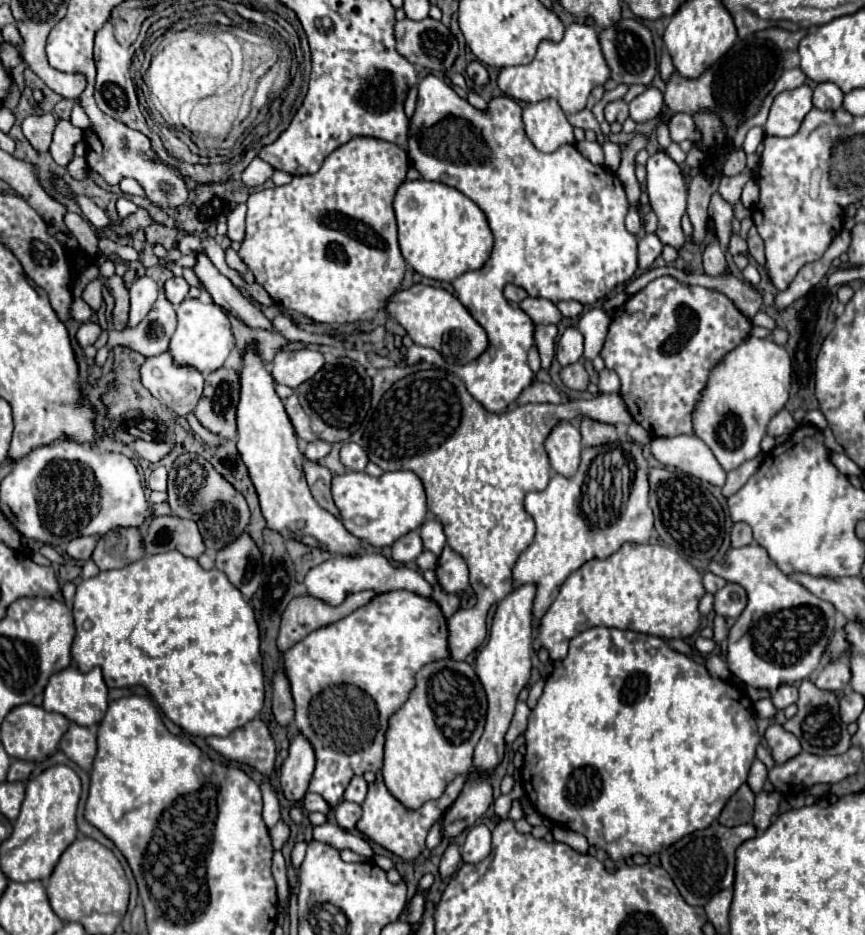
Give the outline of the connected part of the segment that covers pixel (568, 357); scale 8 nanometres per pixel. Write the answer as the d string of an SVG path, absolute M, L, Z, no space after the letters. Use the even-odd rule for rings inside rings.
M568 328L556 346L556 360L562 366L570 366L578 362L584 354L584 336L576 328Z

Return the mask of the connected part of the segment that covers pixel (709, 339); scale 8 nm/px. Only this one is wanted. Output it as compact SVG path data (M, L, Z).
M670 276L656 278L644 290L630 296L628 302L614 312L612 324L604 342L600 356L606 362L608 370L614 370L620 376L622 390L620 396L628 406L632 418L654 438L668 438L668 436L694 436L692 416L696 404L702 398L702 390L708 386L708 376L716 364L724 360L736 346L740 346L752 330L752 320L746 318L734 302L710 288L698 286L682 286L678 280Z

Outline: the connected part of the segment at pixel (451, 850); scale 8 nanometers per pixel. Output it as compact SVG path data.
M450 844L440 862L440 878L450 880L452 874L456 874L458 866L460 866L460 850L456 844Z

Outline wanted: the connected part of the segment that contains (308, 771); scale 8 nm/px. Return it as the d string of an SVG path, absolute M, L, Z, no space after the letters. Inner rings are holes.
M296 736L290 744L288 758L284 760L280 772L280 786L290 802L294 804L302 802L302 798L308 792L312 772L314 772L314 750L306 738Z

